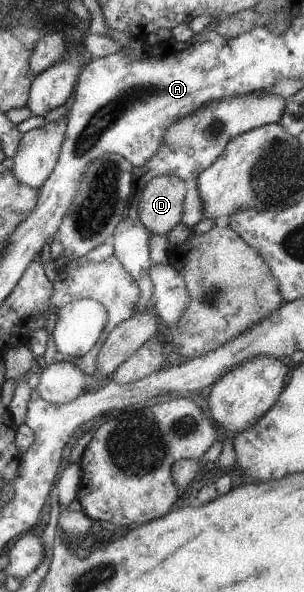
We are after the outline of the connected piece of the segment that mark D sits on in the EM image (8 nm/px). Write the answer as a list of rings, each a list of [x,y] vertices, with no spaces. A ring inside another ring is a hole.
[[[174,176],[152,178],[142,188],[138,213],[148,233],[167,236],[181,223],[185,195],[185,182]]]

